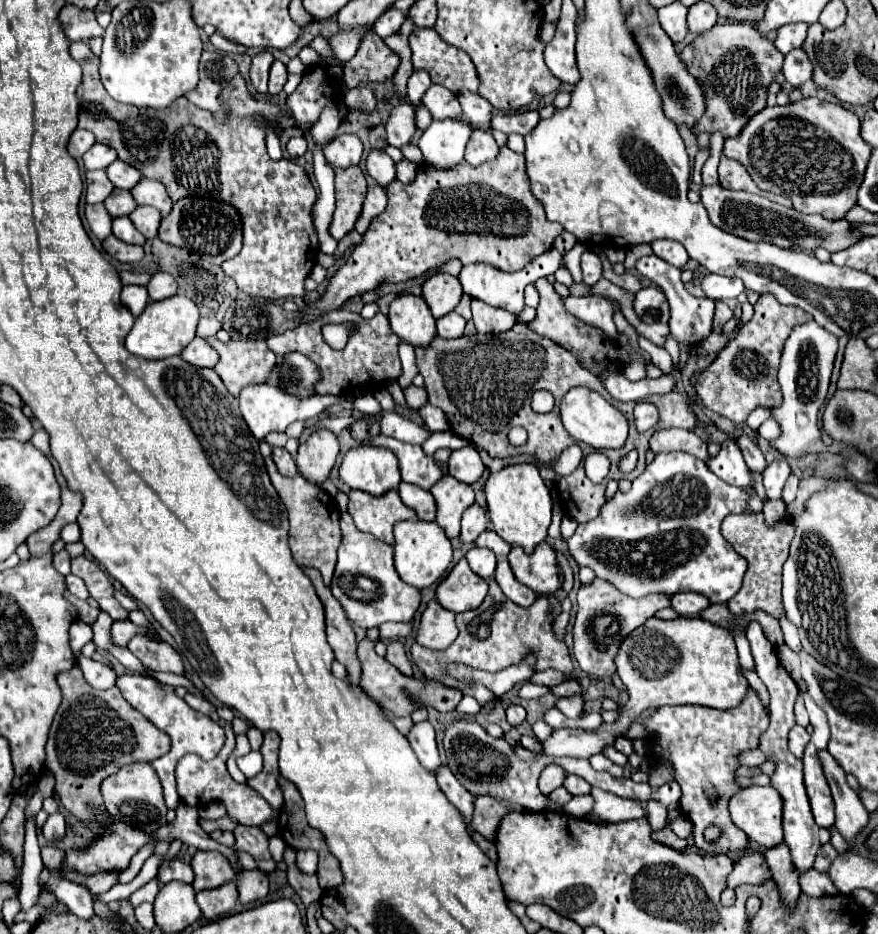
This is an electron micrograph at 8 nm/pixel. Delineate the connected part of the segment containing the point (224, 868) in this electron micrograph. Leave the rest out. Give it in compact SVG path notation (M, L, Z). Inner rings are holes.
M196 851L190 859L190 867L194 871L192 887L196 891L216 889L226 881L232 881L236 875L226 857L216 851Z

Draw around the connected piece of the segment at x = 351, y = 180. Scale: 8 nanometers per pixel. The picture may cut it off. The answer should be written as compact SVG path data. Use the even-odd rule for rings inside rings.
M326 161L326 165L336 175L336 211L330 223L330 235L340 241L346 233L354 229L356 219L362 211L362 201L366 197L366 179L358 165L352 167L334 167Z

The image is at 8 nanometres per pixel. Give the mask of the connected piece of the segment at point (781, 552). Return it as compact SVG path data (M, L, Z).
M746 513L728 515L722 523L722 535L736 549L736 553L740 553L748 561L748 571L744 575L744 583L742 583L740 591L734 595L734 599L730 599L728 607L736 613L750 613L756 609L764 609L772 617L780 619L784 615L782 597L780 597L782 565L788 559L790 539L794 537L792 521L788 521L788 523L780 521L776 525L776 529L768 529L764 525L762 513L758 513L758 515L746 515Z

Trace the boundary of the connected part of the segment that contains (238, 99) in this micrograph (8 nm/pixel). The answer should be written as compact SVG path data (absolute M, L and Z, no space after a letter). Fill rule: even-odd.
M88 41L72 43L70 53L84 71L82 85L78 87L78 101L80 101L78 127L92 131L98 143L114 147L118 151L118 159L138 167L138 171L144 177L164 183L172 201L178 201L182 197L210 197L210 199L228 203L238 211L242 221L244 247L234 259L228 259L222 263L222 271L236 281L240 291L262 299L282 299L282 297L304 295L304 279L310 275L318 259L318 237L312 225L312 205L316 201L316 189L312 187L306 171L296 163L290 163L286 159L282 161L270 159L266 151L264 125L258 125L254 121L254 115L260 115L264 123L270 125L280 135L284 129L290 127L288 115L276 103L268 99L256 99L248 91L242 75L236 75L228 83L226 91L222 91L222 99L226 99L226 105L230 107L230 123L222 127L214 123L208 111L192 105L186 97L166 107L166 111L154 111L146 107L142 109L126 107L124 103L110 99L110 95L102 87L102 81L98 75L98 57L90 51Z

